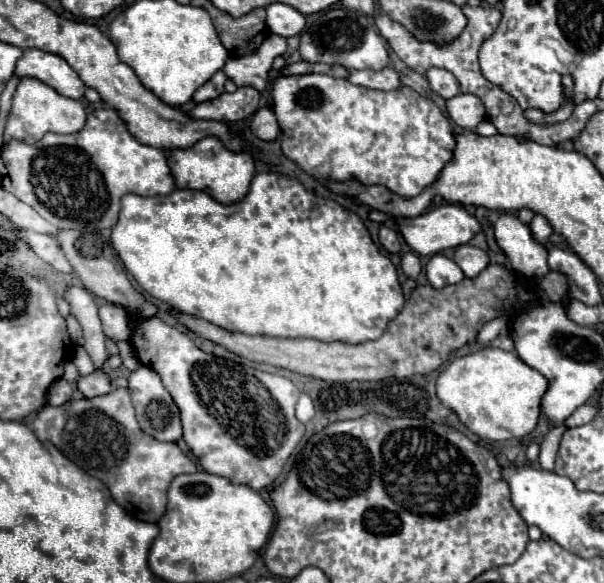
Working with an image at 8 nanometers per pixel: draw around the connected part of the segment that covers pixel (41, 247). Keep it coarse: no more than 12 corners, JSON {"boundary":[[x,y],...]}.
{"boundary":[[22,231],[40,259],[60,273],[72,273],[70,263],[50,235]]}

